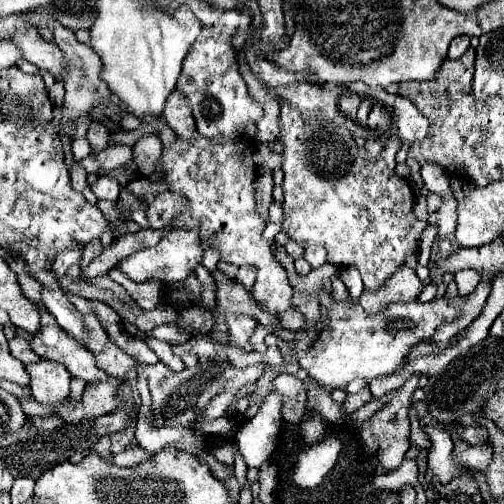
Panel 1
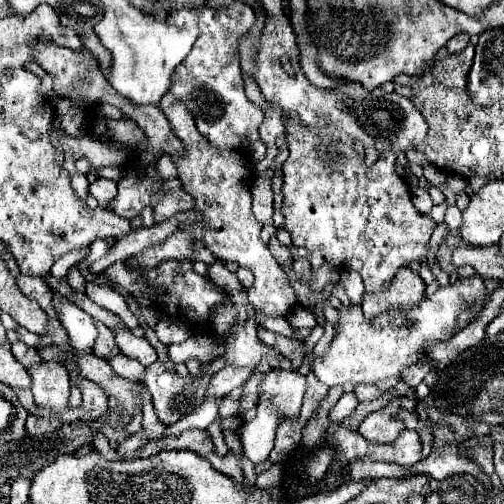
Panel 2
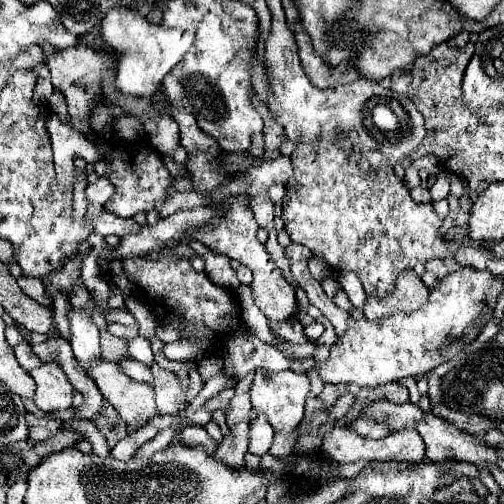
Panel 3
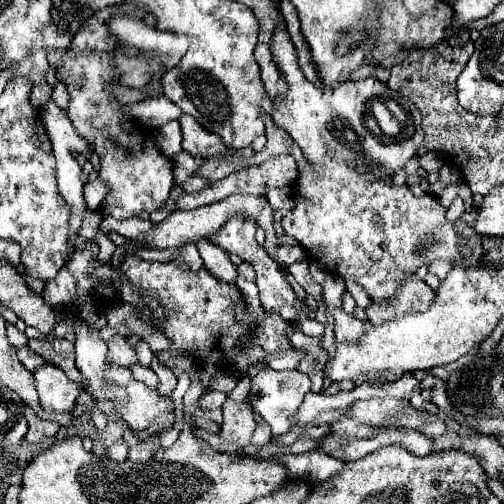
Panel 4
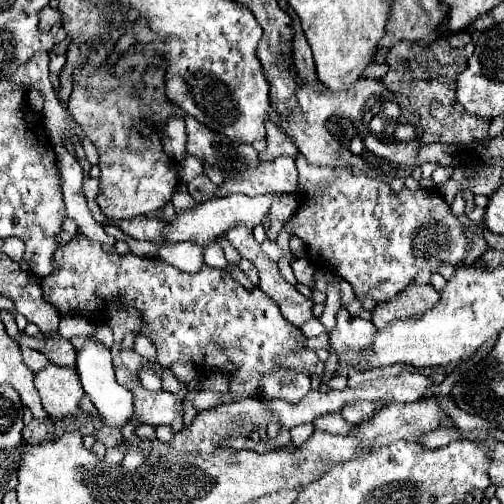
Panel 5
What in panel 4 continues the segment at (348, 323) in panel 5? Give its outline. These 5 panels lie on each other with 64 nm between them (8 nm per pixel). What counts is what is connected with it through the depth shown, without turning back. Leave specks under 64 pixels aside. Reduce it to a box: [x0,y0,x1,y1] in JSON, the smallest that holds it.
[332,308,366,344]

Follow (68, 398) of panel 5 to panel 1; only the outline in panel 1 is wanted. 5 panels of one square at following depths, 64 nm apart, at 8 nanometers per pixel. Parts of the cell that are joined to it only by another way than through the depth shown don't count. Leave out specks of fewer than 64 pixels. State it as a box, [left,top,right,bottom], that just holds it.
[26,360,70,406]

